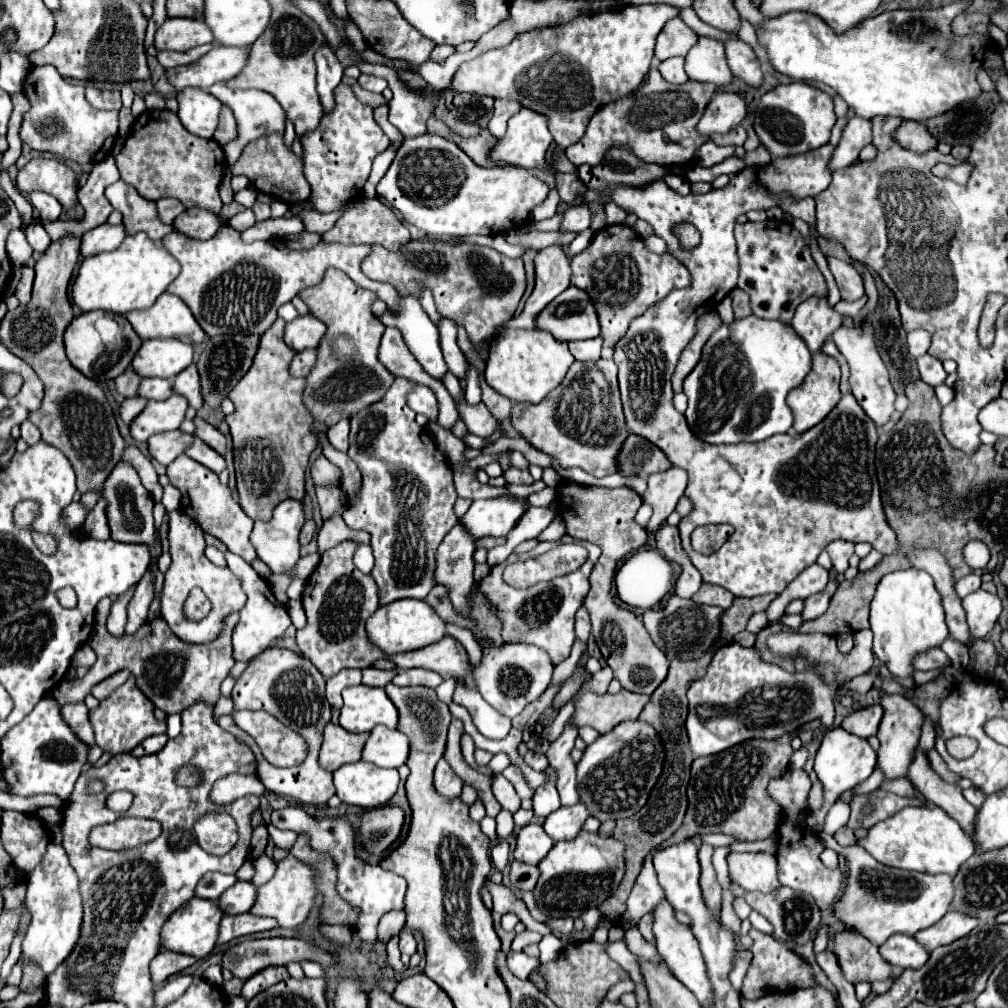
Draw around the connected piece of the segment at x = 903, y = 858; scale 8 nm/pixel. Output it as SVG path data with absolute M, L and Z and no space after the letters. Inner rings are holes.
M933 804L903 808L895 816L877 822L873 828L869 828L867 836L861 838L857 844L885 866L927 874L945 872L949 876L955 876L961 864L969 860L975 850L973 840L961 830L961 826L939 806Z

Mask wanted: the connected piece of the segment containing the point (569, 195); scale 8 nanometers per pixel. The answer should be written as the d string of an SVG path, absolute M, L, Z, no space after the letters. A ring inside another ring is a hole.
M563 172L555 174L555 188L557 188L561 200L567 204L571 204L577 196L583 198L583 194L587 190L575 174L563 174Z

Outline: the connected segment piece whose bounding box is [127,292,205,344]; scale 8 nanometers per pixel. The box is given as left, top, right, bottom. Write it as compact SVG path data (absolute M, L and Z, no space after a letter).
M163 292L147 310L129 312L127 320L143 340L179 338L189 344L197 344L205 338L205 332L193 318L189 306L169 292Z

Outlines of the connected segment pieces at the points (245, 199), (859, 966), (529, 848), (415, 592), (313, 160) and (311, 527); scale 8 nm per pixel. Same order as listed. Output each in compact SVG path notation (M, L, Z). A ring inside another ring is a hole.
M245 188L245 190L235 194L235 202L239 202L245 208L253 208L255 200L257 200L257 190L255 188Z
M853 928L837 930L833 954L841 964L843 976L851 982L881 982L895 974L893 966L879 954L879 946L869 942Z
M527 824L517 834L515 860L521 860L525 864L539 864L549 854L553 844L553 838L547 836L543 826Z
M397 378L389 392L379 400L359 410L351 418L351 434L349 434L349 458L361 468L363 486L347 510L343 512L343 520L349 528L365 530L371 534L371 548L375 554L375 568L371 576L379 586L379 604L389 604L401 598L425 598L435 580L435 554L445 538L445 534L459 522L453 512L453 504L457 500L457 492L453 488L453 476L447 462L447 456L433 442L429 432L415 422L415 412L405 404L405 392L413 382L405 378Z
M347 84L335 88L335 106L327 112L321 124L301 138L305 178L311 184L309 202L321 214L337 212L347 202L363 194L363 186L371 172L373 158L389 146L389 138L373 118L373 108L363 104Z
M307 518L307 520L305 520L305 524L303 524L303 528L301 528L301 536L299 536L301 546L309 544L309 542L311 542L311 538L315 536L315 532L317 532L317 524L315 524L315 520Z

